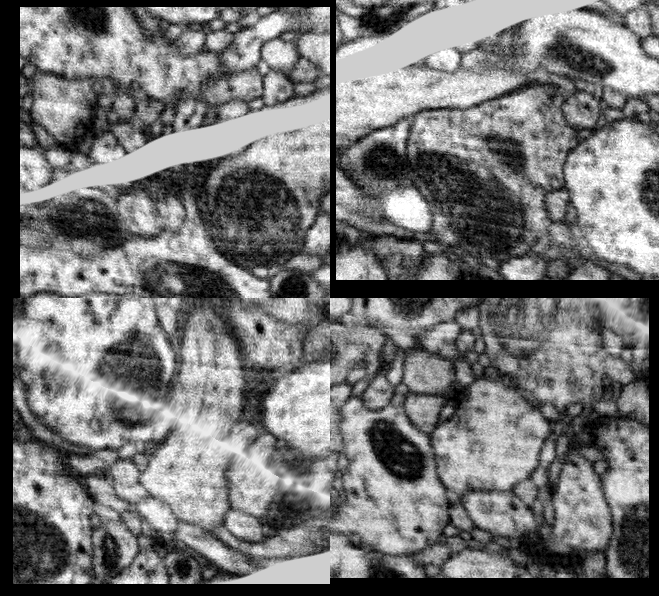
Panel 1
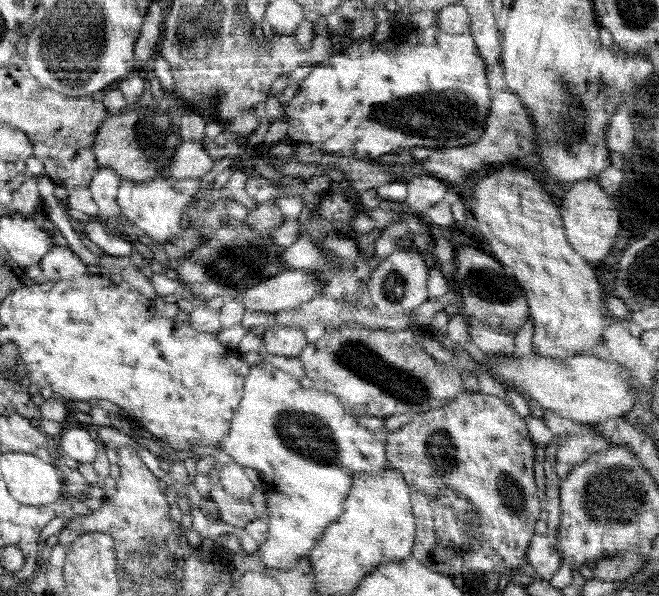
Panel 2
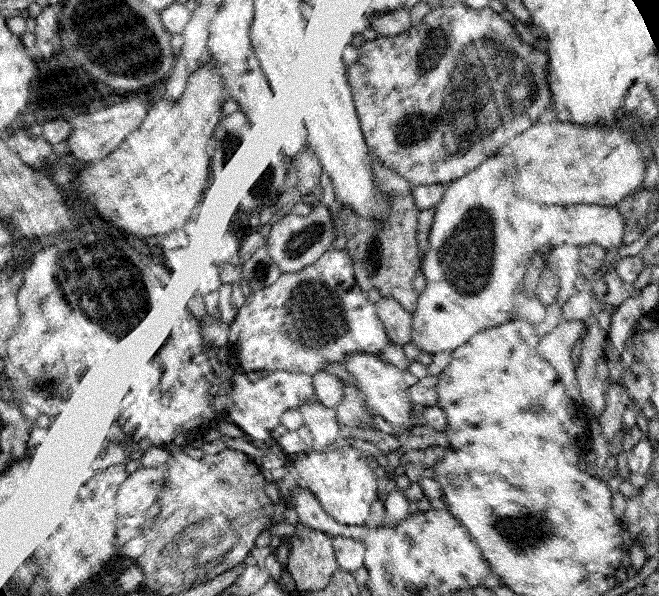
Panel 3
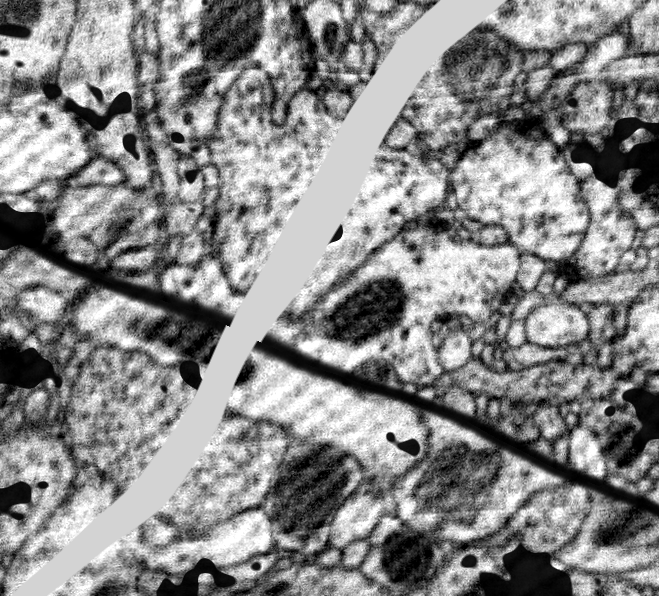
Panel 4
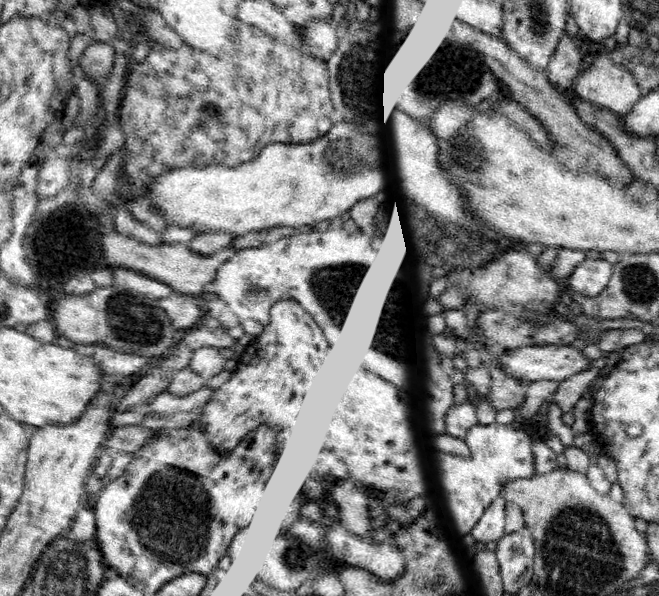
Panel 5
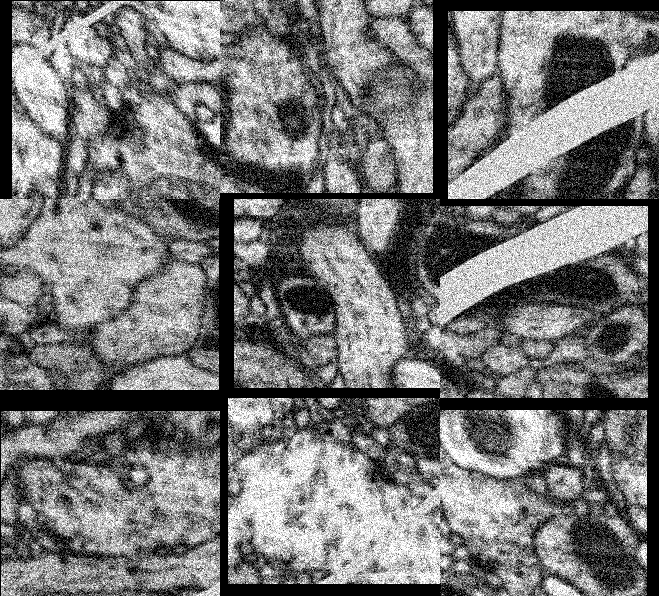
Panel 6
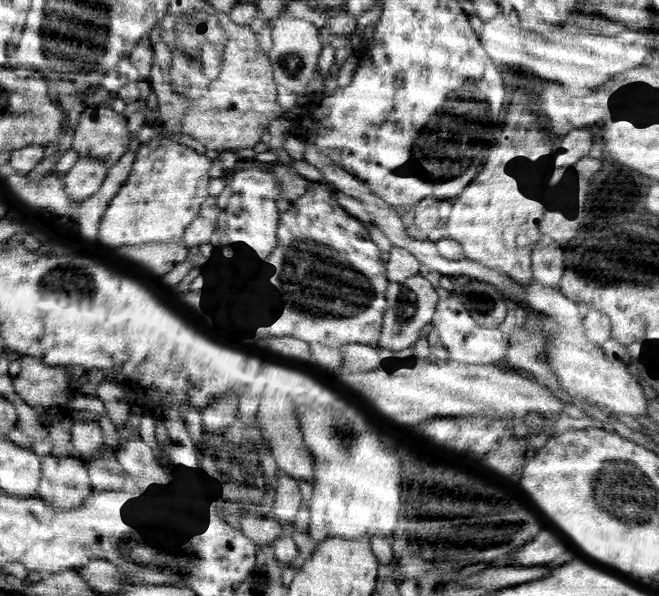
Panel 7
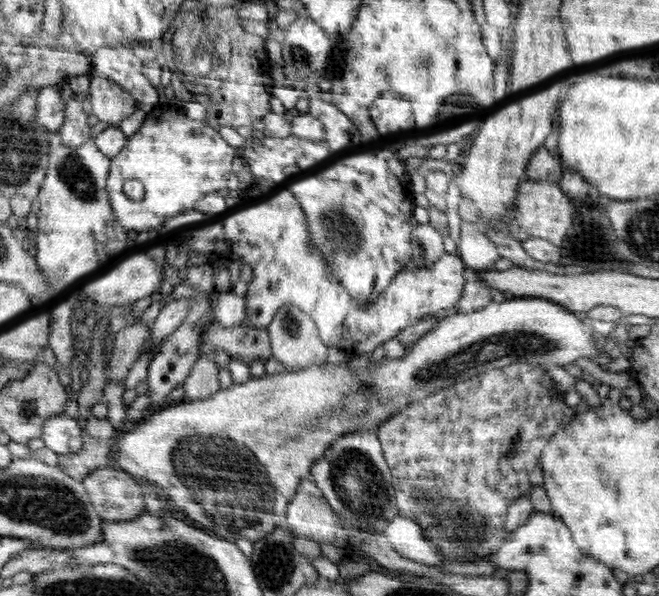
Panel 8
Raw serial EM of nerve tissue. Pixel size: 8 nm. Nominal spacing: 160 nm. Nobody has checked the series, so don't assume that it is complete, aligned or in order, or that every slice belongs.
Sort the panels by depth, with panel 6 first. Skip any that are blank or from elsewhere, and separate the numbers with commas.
6, 2, 3, 7, 1, 8, 4, 5

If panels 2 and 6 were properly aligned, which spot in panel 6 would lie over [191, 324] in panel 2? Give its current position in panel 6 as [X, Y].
[422, 484]

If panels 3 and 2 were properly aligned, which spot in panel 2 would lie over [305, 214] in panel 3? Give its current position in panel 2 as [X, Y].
[427, 304]

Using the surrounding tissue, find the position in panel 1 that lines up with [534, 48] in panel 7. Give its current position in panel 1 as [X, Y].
[208, 302]

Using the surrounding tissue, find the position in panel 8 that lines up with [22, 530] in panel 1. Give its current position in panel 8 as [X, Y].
[336, 220]

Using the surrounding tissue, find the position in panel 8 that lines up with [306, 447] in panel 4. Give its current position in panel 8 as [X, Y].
[362, 451]

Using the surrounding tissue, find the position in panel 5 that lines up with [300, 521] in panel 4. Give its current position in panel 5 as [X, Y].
[366, 54]

